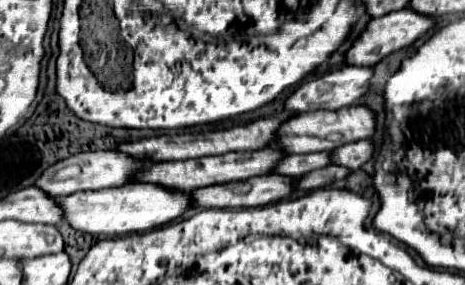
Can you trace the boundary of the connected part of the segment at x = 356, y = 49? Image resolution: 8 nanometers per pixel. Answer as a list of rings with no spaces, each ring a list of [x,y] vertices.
[[[408,7],[402,9],[402,11],[396,11],[396,13],[388,13],[388,15],[380,17],[380,19],[372,19],[366,25],[366,29],[356,37],[356,41],[352,43],[352,47],[346,51],[344,63],[346,65],[356,65],[356,67],[374,67],[386,55],[412,45],[430,27],[434,27],[434,19],[428,19],[428,17],[416,13],[416,11],[408,9]]]

